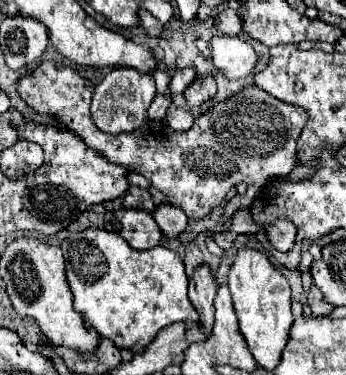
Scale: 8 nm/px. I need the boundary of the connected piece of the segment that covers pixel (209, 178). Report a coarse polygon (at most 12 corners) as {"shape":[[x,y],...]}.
{"shape":[[43,62],[33,110],[145,176],[191,220],[289,176],[305,108],[251,86],[187,132],[109,136],[91,80]]}

